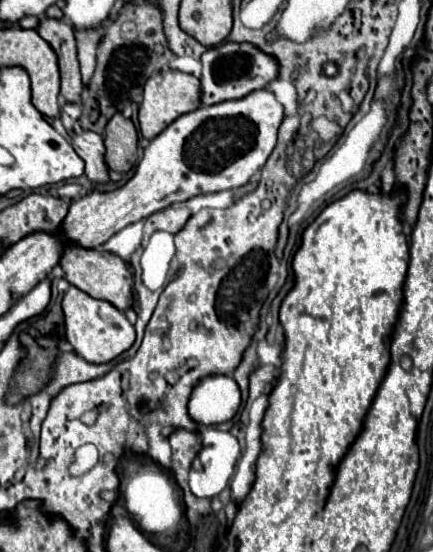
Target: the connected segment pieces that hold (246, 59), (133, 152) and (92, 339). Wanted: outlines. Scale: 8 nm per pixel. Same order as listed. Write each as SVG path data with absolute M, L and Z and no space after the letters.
M223 42L219 46L213 46L201 56L201 62L203 62L203 74L201 74L201 104L203 106L243 98L249 92L263 88L265 84L277 78L277 60L273 56L263 54L261 50L257 50L255 46L247 42L243 44Z
M117 112L105 128L105 162L115 172L127 172L137 164L137 130L131 120Z
M75 286L67 288L61 300L61 310L65 316L65 336L71 342L73 350L79 356L83 356L87 362L93 362L93 364L109 362L121 352L125 352L135 340L135 328L123 316L123 312L119 312L111 302L97 300Z

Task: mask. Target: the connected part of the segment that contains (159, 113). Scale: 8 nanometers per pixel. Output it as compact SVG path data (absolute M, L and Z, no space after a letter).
M167 70L167 72L159 72L155 76L149 76L145 82L145 88L143 88L143 102L139 106L141 134L147 140L153 140L173 120L177 120L179 116L183 116L187 112L193 112L195 108L199 108L199 78L185 74L185 72L177 72L177 70Z

